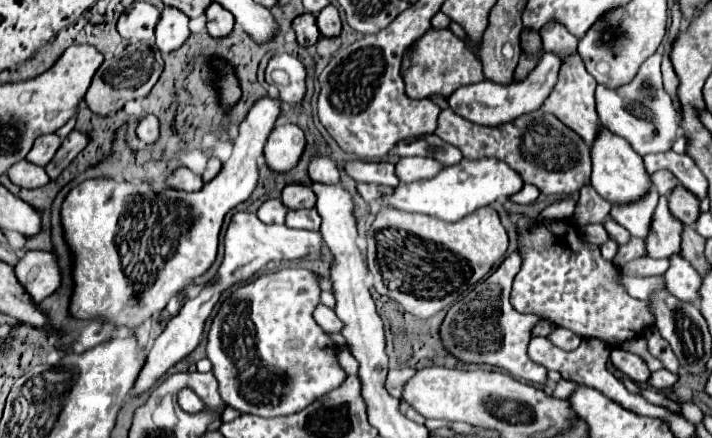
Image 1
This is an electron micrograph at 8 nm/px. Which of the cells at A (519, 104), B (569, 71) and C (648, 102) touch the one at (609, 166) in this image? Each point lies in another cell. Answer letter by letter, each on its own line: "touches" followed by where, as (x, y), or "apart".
A: apart
B: touches (596, 137)
C: touches (624, 139)

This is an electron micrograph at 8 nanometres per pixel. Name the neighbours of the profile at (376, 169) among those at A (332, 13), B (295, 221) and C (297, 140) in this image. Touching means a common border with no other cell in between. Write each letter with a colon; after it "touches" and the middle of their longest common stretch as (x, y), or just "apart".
A: apart
B: apart
C: apart

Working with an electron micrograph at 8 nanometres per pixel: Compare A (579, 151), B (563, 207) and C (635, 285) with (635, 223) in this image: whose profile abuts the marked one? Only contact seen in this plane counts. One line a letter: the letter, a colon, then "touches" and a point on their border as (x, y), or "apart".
A: apart
B: apart
C: apart

